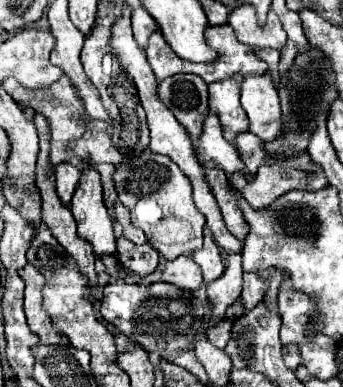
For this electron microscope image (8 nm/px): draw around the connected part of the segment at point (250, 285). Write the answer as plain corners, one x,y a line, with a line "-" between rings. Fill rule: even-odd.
257,272
243,273
243,292
241,298
227,310
225,318
233,318
245,314
245,310
253,309
265,296
267,292
267,278
259,276

